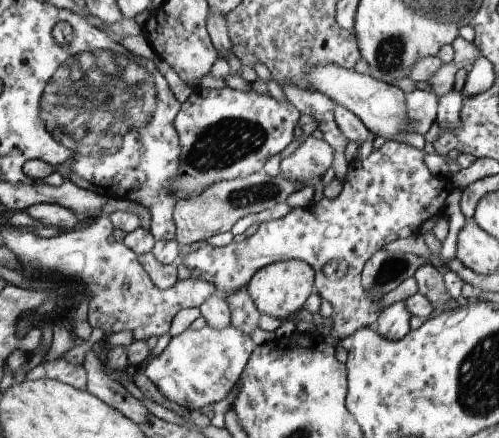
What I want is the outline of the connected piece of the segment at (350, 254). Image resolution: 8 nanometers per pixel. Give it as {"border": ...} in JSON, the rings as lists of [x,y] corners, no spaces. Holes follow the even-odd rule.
{"border":[[[387,140],[381,148],[377,150],[373,150],[371,155],[367,157],[367,159],[359,160],[355,159],[348,163],[347,173],[345,175],[344,180],[342,181],[342,192],[339,193],[338,196],[332,197],[329,199],[328,197],[323,197],[318,202],[312,202],[305,208],[293,208],[285,217],[282,217],[278,220],[269,220],[263,222],[262,224],[258,225],[257,231],[250,236],[247,236],[242,241],[232,241],[230,244],[218,248],[217,246],[211,246],[206,240],[201,240],[200,242],[195,242],[192,244],[185,244],[180,247],[180,253],[183,255],[182,262],[188,267],[190,271],[190,277],[195,277],[197,279],[208,281],[211,285],[214,285],[215,291],[219,291],[224,293],[225,297],[239,291],[246,287],[246,285],[250,282],[250,279],[254,277],[254,274],[257,273],[262,267],[266,265],[275,263],[275,262],[282,262],[285,260],[303,260],[305,263],[310,264],[312,268],[316,271],[315,274],[315,285],[317,292],[322,297],[322,299],[326,299],[327,301],[331,302],[333,305],[333,313],[331,317],[334,321],[334,327],[331,331],[331,334],[337,340],[343,340],[348,335],[354,334],[355,331],[358,329],[367,327],[371,325],[374,321],[378,320],[380,313],[383,311],[381,304],[379,304],[381,299],[372,300],[368,298],[367,291],[364,290],[362,286],[362,269],[364,263],[367,263],[367,260],[379,249],[383,248],[384,245],[387,243],[391,243],[391,241],[395,241],[401,238],[406,238],[412,236],[415,233],[419,233],[420,228],[422,225],[431,218],[435,218],[436,216],[439,217],[444,212],[445,201],[447,201],[447,197],[452,191],[451,181],[446,177],[434,176],[430,171],[429,168],[426,166],[424,157],[425,152],[423,150],[419,150],[411,145],[404,144],[402,142],[396,142],[395,140]],[[329,261],[337,261],[337,269],[331,273],[331,275],[327,276],[323,274],[323,267],[329,263]]]}

